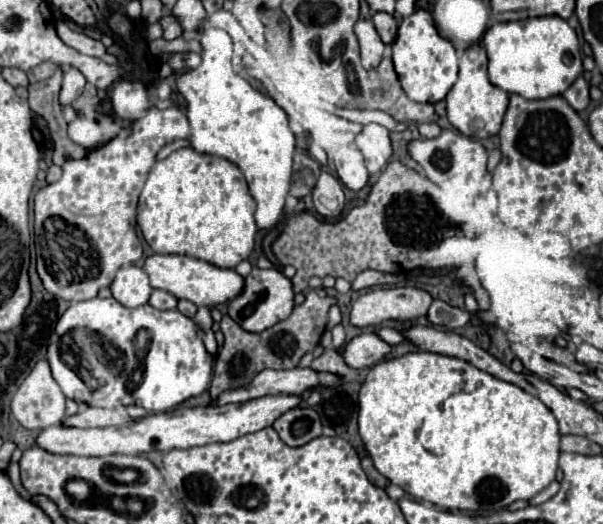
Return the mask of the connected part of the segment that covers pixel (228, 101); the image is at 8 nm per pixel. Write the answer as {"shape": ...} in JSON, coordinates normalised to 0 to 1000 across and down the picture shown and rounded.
{"shape":[[[338,48],[332,59],[332,82],[335,82],[335,124],[315,139],[295,143],[295,174],[305,181],[305,189],[312,193],[308,204],[308,219],[318,242],[315,254],[315,273],[328,292],[345,292],[345,296],[358,296],[368,303],[378,303],[381,311],[388,311],[408,349],[411,349],[411,365],[418,372],[418,380],[425,384],[425,429],[428,437],[451,437],[461,418],[464,406],[471,399],[471,380],[478,372],[481,361],[481,345],[484,345],[484,296],[488,296],[488,258],[478,242],[478,223],[474,216],[448,189],[438,185],[434,177],[428,177],[408,151],[401,151],[395,139],[388,139],[385,132],[385,74],[375,59],[355,55],[348,48]]]}

